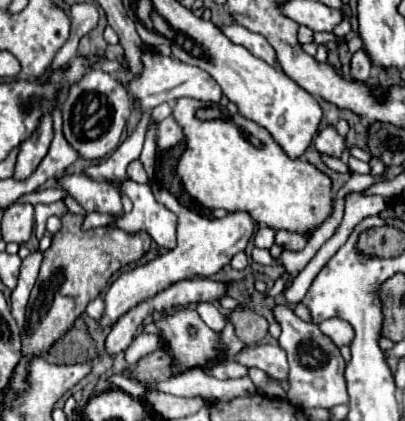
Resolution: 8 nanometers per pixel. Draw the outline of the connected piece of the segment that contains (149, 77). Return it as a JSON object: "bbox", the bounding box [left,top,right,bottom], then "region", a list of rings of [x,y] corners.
{"bbox":[127,49,221,109],"region":[[[151,49],[143,51],[141,61],[143,61],[141,79],[137,79],[137,83],[129,83],[129,87],[127,87],[131,91],[131,95],[137,95],[137,101],[141,103],[141,109],[153,109],[161,103],[171,103],[179,97],[191,97],[191,99],[199,99],[199,101],[219,103],[221,87],[203,69],[199,69],[195,65],[181,63],[179,59],[173,59],[173,57],[165,57],[161,53],[151,51]]]}

